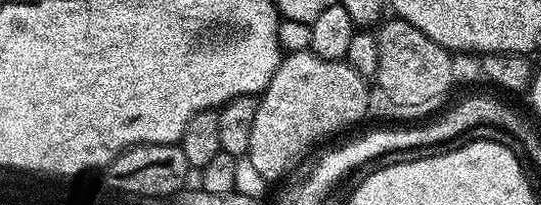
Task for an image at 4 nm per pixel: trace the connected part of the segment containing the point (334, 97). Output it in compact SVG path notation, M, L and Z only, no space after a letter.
M312 50L293 52L282 59L275 70L271 82L260 93L255 123L251 130L251 146L247 158L259 174L263 174L266 182L273 182L280 176L285 176L320 140L357 124L369 112L369 88L366 77L358 74L350 64L344 60L328 60L319 58Z

